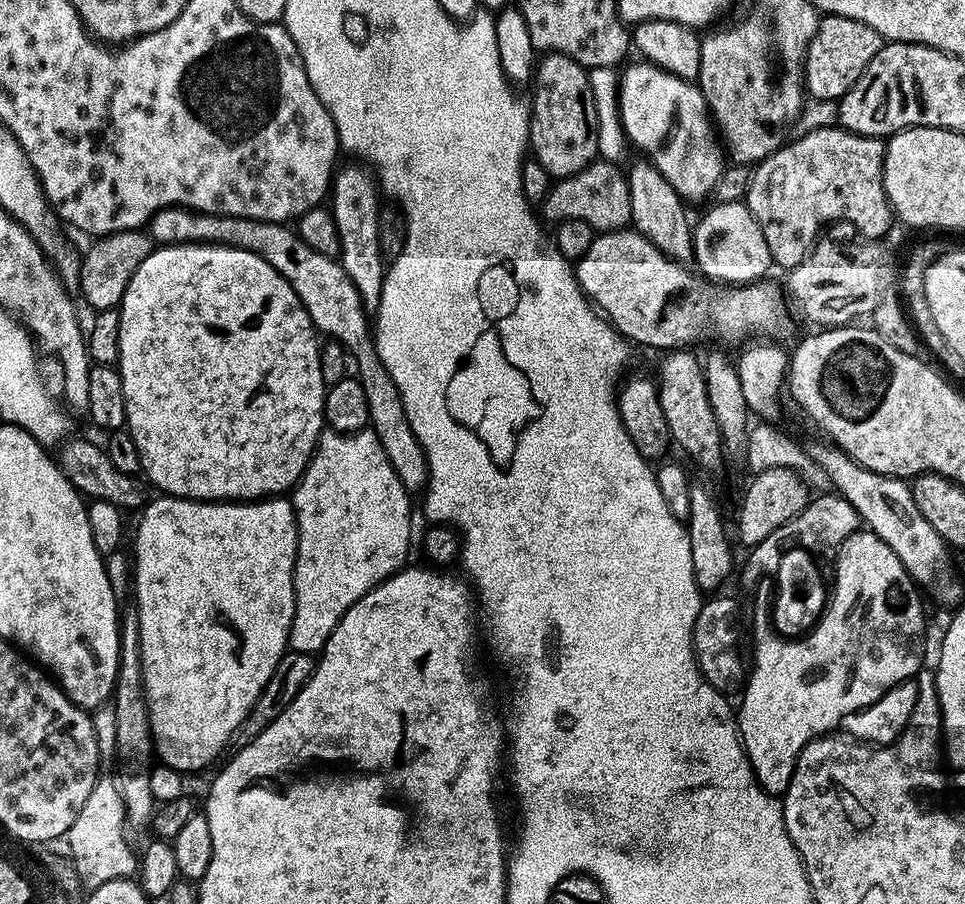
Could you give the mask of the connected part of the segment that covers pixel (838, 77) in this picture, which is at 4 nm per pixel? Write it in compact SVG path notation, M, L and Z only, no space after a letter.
M825 15L816 24L802 56L802 84L807 95L838 101L852 88L881 45L882 38L870 26L854 22L854 18Z

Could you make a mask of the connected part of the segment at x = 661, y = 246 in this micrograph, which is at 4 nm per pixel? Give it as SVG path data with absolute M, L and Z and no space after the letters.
M651 161L634 163L630 170L627 169L626 179L630 190L633 229L646 237L660 252L664 252L672 259L687 261L686 258L691 248L692 251L694 248L693 243L692 246L690 244L692 226L690 228L686 223L683 199L670 186L669 180L657 170L655 163Z

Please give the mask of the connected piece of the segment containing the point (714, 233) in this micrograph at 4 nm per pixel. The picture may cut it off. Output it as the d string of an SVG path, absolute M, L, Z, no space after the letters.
M743 201L714 205L710 216L719 223L710 222L696 228L698 252L700 248L701 273L714 282L743 286L747 283L761 281L774 261L766 246L765 235L762 234L757 220Z

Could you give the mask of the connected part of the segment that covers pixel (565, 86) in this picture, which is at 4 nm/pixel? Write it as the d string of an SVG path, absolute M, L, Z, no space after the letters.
M548 54L541 60L544 61L535 65L534 83L531 85L530 152L534 160L548 171L549 177L573 176L598 156L598 136L590 119L590 104L584 101L584 91L587 93L590 88L590 76L581 64L569 56Z

